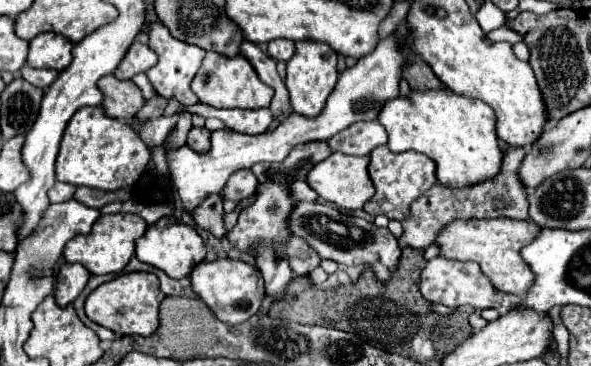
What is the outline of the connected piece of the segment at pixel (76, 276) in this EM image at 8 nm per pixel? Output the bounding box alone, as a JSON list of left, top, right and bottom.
[54,262,90,306]

